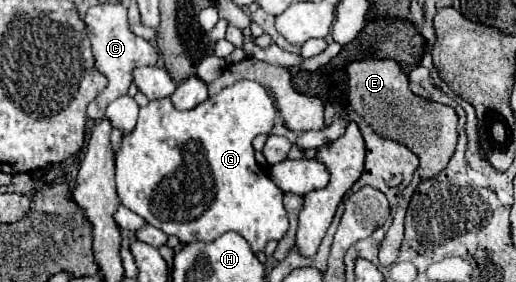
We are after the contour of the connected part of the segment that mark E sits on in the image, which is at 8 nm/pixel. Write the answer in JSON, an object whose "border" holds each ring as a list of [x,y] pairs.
{"border":[[[367,58],[361,62],[353,62],[347,68],[347,74],[351,76],[351,88],[349,88],[349,100],[351,100],[351,110],[357,112],[381,138],[389,138],[397,144],[407,146],[417,158],[419,158],[419,168],[413,174],[411,184],[405,188],[393,224],[387,230],[381,248],[379,248],[379,264],[381,266],[391,266],[397,256],[399,248],[403,242],[403,220],[405,220],[405,210],[407,204],[421,180],[437,176],[449,162],[449,158],[455,152],[457,144],[457,114],[453,108],[437,104],[427,98],[419,98],[409,90],[407,76],[401,72],[399,64],[395,60],[377,60],[377,58]]]}

